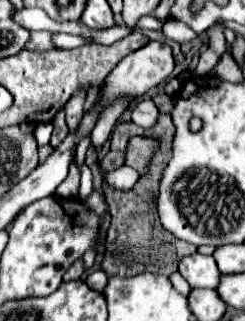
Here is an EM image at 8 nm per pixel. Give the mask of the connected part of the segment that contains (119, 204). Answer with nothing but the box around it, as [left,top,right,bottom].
[100,113,196,277]

